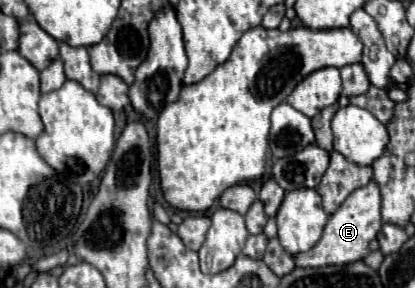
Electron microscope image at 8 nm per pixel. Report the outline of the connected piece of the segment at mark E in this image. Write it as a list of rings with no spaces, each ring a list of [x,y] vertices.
[[[374,181],[368,185],[354,189],[348,199],[340,205],[340,209],[328,217],[326,229],[322,239],[306,253],[298,253],[294,257],[296,267],[324,267],[324,265],[348,265],[352,261],[364,259],[370,249],[370,241],[378,235],[382,227],[382,215],[380,215],[380,189]]]

